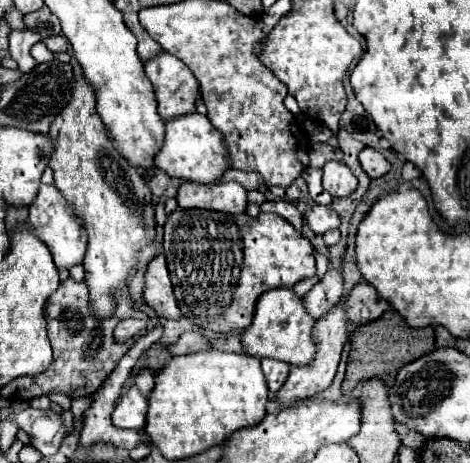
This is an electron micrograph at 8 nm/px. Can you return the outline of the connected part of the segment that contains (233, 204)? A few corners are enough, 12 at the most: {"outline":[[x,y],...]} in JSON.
{"outline":[[183,181],[179,209],[245,213],[247,191],[237,181]]}

